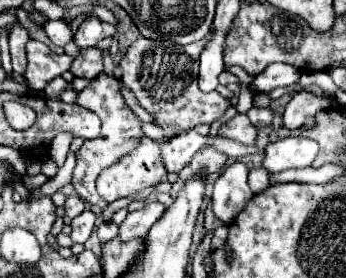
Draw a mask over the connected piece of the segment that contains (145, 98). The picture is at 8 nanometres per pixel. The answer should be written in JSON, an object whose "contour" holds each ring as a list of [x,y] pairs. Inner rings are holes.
{"contour":[[[139,37],[121,59],[121,81],[135,93],[139,105],[153,115],[155,125],[165,131],[163,141],[177,137],[183,131],[193,129],[199,123],[213,123],[223,117],[229,109],[229,99],[219,93],[203,93],[197,85],[197,69],[199,69],[199,53],[205,45],[205,39],[199,43],[191,43],[187,47],[167,43],[167,41],[151,41],[147,37]]]}

